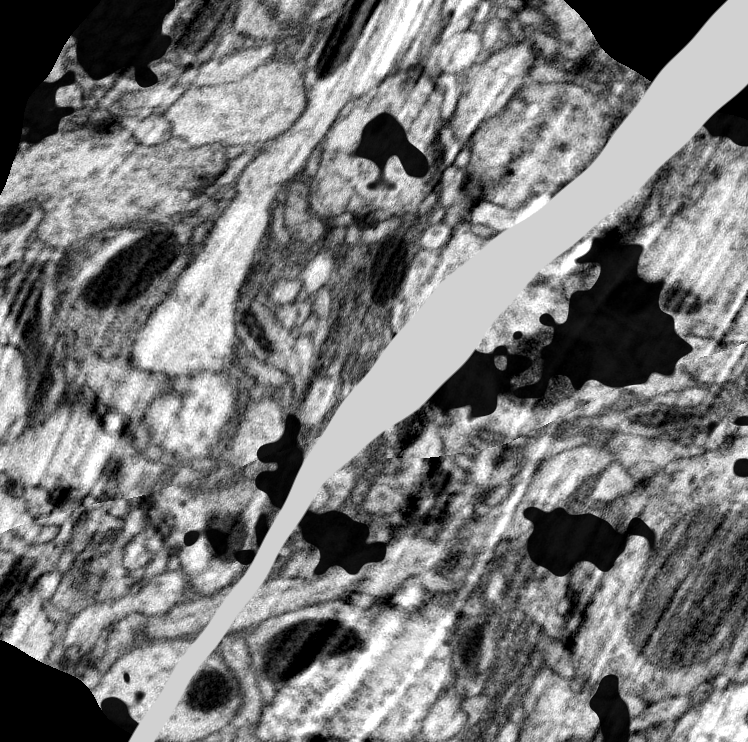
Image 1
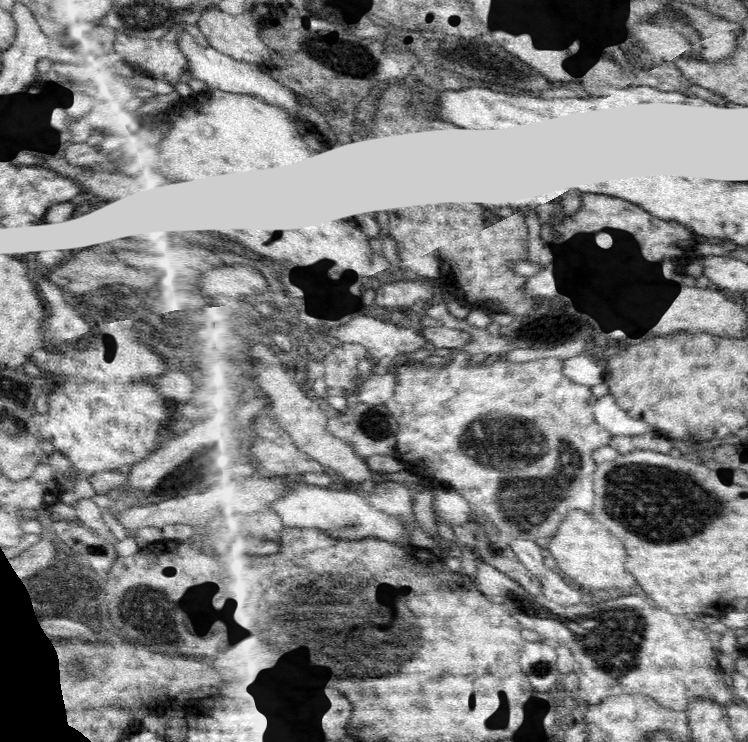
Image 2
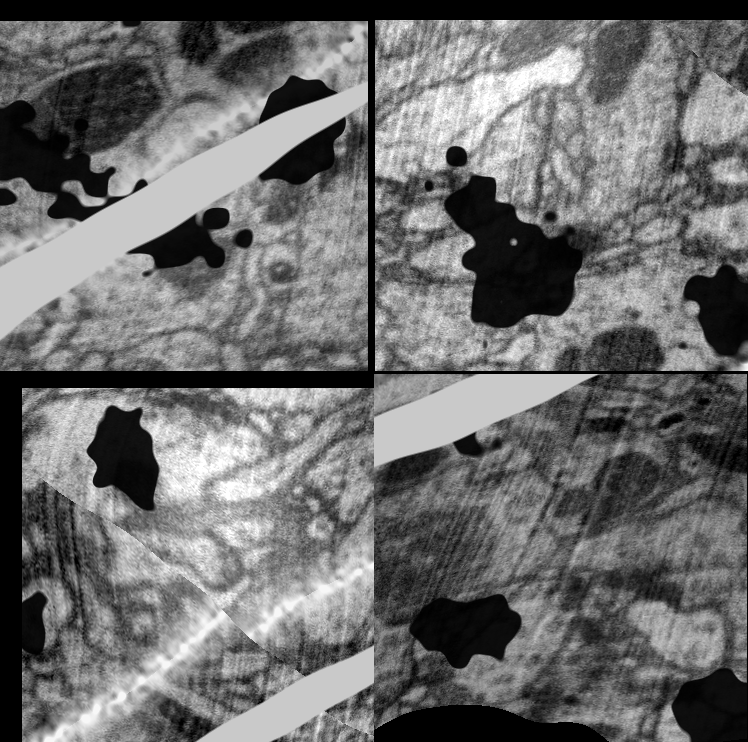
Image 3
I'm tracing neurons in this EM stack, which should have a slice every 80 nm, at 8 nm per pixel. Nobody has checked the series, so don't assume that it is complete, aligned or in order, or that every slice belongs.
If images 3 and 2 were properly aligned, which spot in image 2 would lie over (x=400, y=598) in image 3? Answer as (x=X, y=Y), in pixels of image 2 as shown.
(x=371, y=654)

